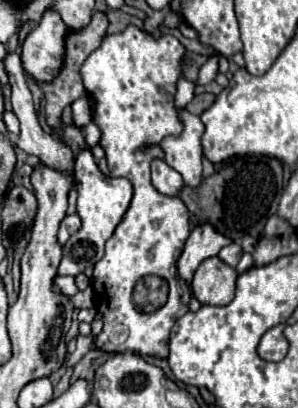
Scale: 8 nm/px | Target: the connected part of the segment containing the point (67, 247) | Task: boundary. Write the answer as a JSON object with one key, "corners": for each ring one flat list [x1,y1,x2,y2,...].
{"corners":[[82,150,76,156,76,180,78,180,78,216,82,218,82,228,70,236,70,240,64,244,64,256,58,268,58,274,88,274,94,264,104,256,106,240,114,234,116,226,120,224,120,218,124,218,130,202,132,202,132,184,126,178,108,178,104,176,90,150]]}

